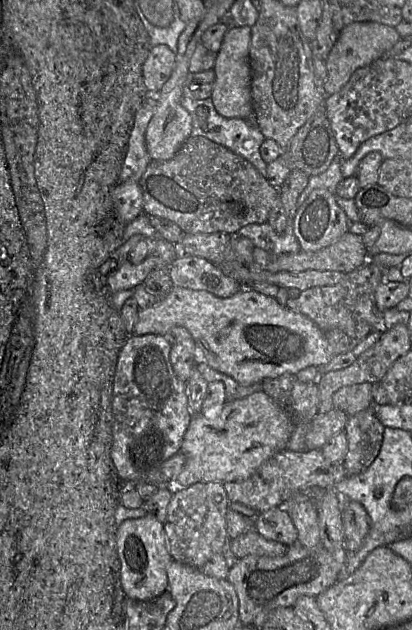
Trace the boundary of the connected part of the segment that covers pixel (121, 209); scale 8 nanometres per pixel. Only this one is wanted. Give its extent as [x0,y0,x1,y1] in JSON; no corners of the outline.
[111,181,143,224]

